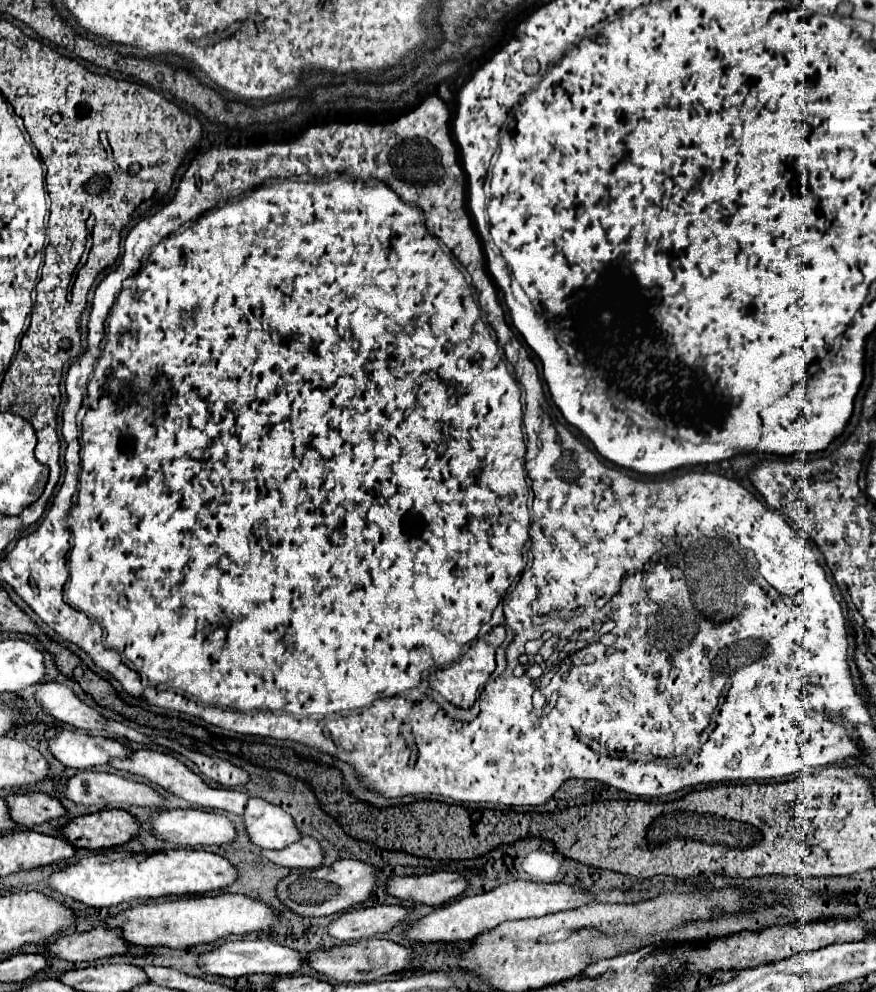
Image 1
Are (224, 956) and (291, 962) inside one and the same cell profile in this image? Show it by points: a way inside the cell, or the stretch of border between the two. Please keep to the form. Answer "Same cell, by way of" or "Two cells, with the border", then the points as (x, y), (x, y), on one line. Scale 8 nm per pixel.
Same cell, by way of (257, 965)

